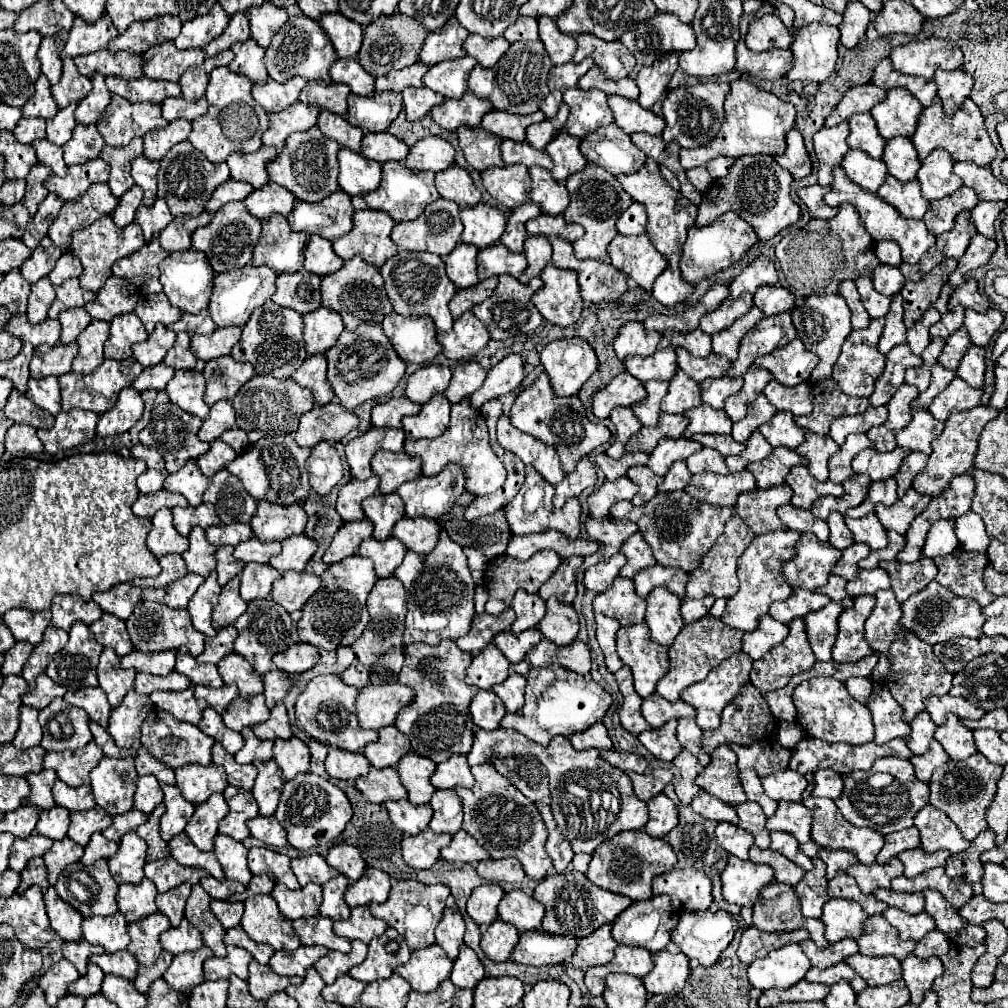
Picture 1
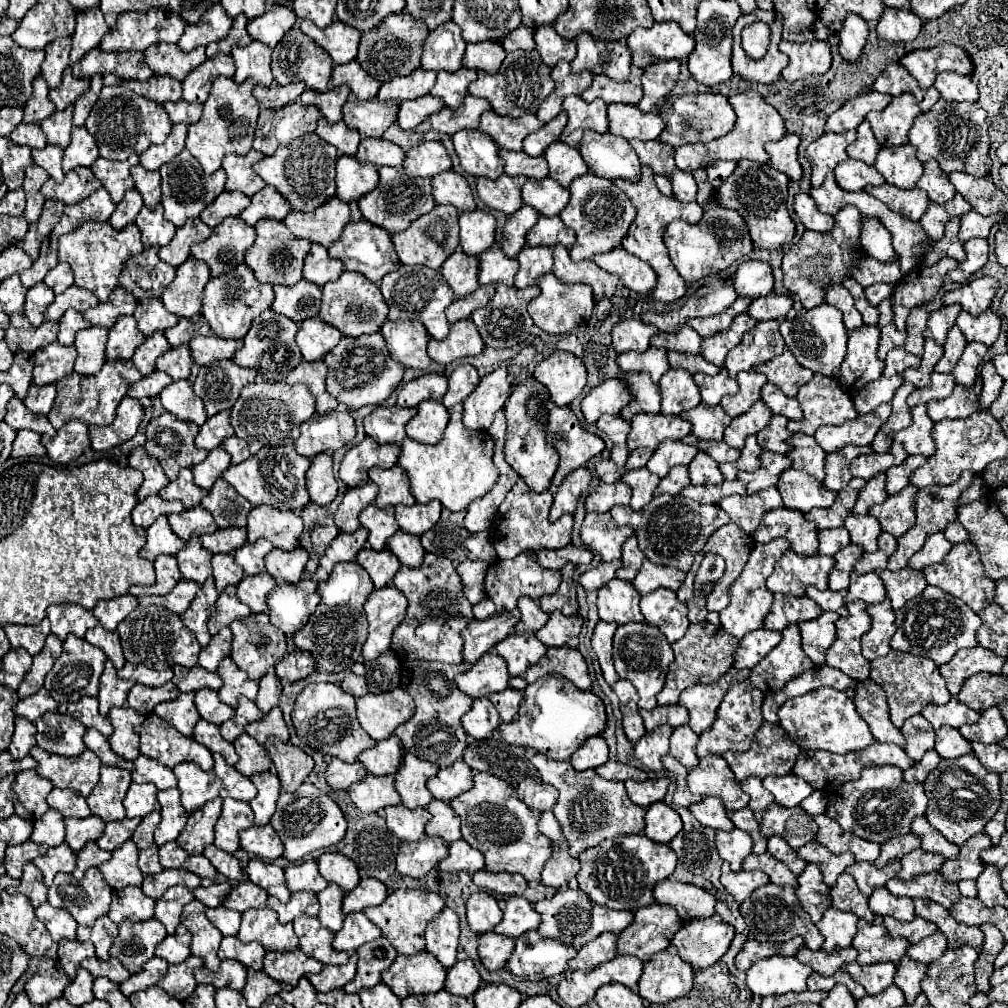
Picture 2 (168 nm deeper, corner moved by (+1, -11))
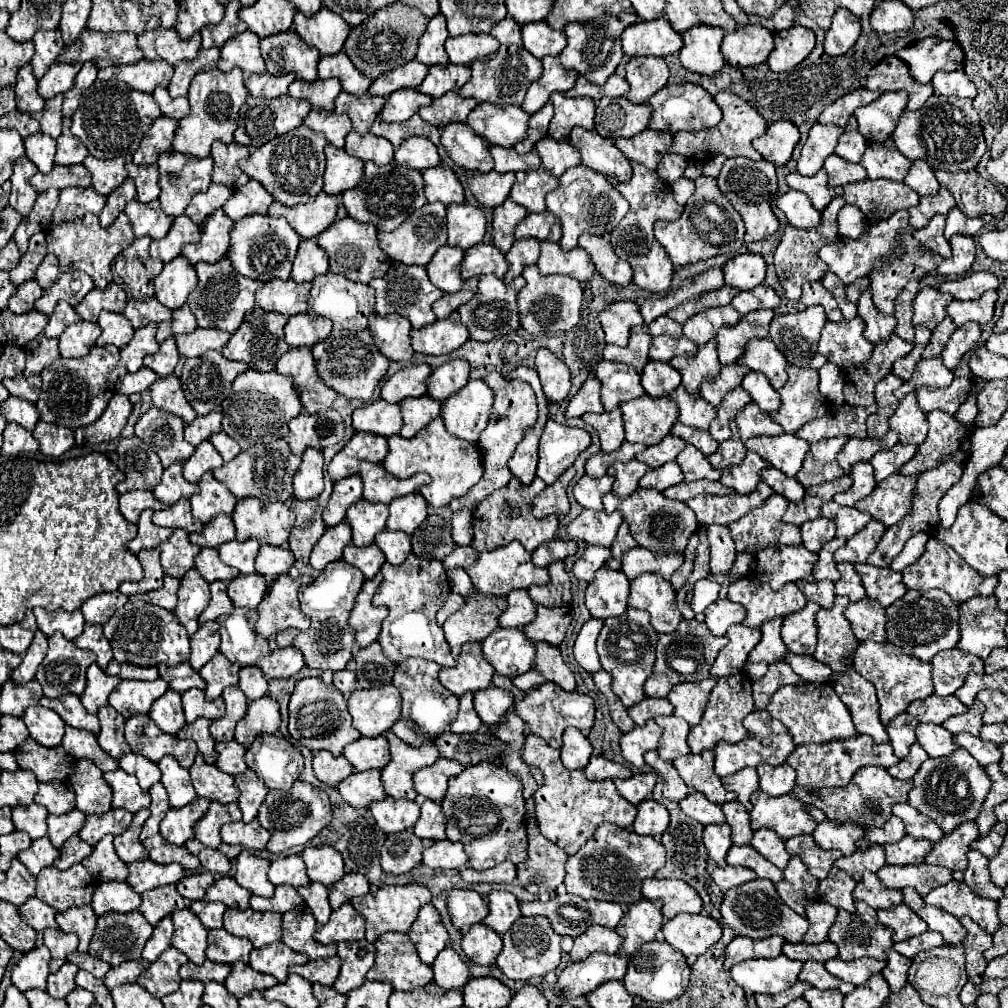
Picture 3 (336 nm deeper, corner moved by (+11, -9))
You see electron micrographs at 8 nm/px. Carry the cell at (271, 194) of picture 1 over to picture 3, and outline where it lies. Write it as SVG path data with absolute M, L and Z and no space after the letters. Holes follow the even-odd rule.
M250 179L240 191L236 191L228 199L228 205L224 207L224 213L232 221L240 221L242 217L252 215L252 213L266 215L272 201L274 201L274 197L264 189L264 185L260 185L258 181Z

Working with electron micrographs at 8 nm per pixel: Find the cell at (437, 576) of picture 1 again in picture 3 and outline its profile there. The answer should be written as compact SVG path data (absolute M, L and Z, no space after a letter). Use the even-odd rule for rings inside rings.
M410 553L410 557L400 567L386 563L382 565L380 573L384 575L384 581L378 593L374 595L374 603L390 609L378 637L384 655L394 663L400 663L408 657L422 657L428 661L436 661L442 667L456 665L456 659L452 657L442 627L436 621L438 609L442 607L442 601L450 593L450 583L442 563L436 559L424 559Z

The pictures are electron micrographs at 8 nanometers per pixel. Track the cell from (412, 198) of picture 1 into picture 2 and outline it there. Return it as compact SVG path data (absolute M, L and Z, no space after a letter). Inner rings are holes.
M380 167L378 171L380 171L380 181L376 189L358 199L360 213L366 221L386 229L388 233L400 233L408 229L412 221L416 221L420 215L428 213L436 205L432 197L430 179L408 177L402 169L396 169L396 167Z

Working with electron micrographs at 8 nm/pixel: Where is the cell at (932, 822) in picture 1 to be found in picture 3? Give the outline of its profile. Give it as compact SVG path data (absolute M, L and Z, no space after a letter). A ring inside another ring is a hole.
M908 803L894 805L892 813L904 821L906 833L912 835L914 839L928 839L932 843L938 843L944 837L944 831L930 817L924 817L922 813L912 809Z

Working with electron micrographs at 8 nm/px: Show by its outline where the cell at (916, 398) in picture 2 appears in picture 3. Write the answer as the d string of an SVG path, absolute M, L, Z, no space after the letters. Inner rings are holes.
M940 357L934 359L922 359L920 365L916 365L916 373L912 375L912 381L906 381L902 387L894 391L898 399L906 397L910 391L916 391L918 387L928 387L928 389L942 389L948 387L954 379L954 373L950 369L944 369L944 363Z

